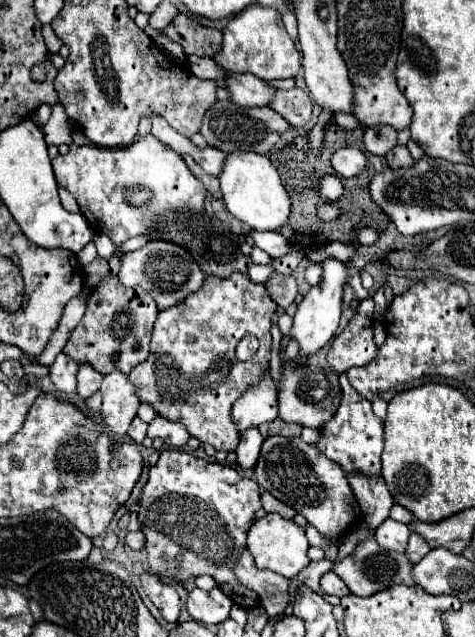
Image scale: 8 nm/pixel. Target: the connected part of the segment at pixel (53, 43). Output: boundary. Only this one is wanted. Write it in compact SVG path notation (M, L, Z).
M46 25L46 27L42 29L42 35L44 35L44 41L46 41L48 51L50 51L50 53L58 53L58 49L60 49L62 41L54 35L54 31L52 31L52 27L50 27L50 25Z

